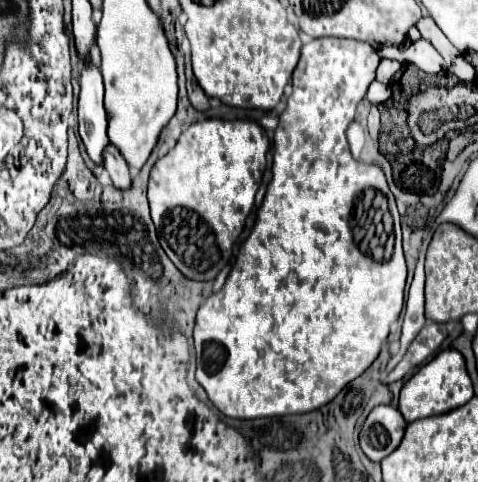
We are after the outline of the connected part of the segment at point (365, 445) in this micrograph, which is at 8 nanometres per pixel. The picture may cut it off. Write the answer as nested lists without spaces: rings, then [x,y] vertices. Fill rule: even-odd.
[[[378,405],[366,417],[360,431],[360,447],[372,461],[388,457],[402,441],[406,421],[402,413],[392,405]]]

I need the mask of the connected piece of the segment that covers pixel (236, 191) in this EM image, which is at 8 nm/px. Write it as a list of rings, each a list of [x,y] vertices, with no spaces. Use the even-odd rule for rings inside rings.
[[[204,119],[190,125],[180,135],[174,149],[168,151],[164,157],[160,157],[152,167],[150,185],[148,185],[152,221],[156,225],[162,249],[188,279],[210,281],[228,263],[232,255],[232,245],[238,239],[242,225],[254,207],[254,197],[262,173],[266,169],[268,147],[270,141],[266,137],[266,131],[254,121]]]

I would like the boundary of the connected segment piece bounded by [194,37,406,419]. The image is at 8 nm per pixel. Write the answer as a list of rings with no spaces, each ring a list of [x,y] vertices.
[[[322,37],[302,47],[300,63],[292,75],[292,95],[274,131],[272,181],[268,183],[264,203],[258,209],[248,239],[240,247],[224,289],[212,293],[196,315],[196,381],[226,417],[280,417],[308,413],[330,403],[342,387],[370,367],[392,323],[400,317],[406,287],[402,235],[398,235],[392,259],[378,263],[356,247],[348,225],[354,199],[368,187],[380,189],[388,197],[390,213],[398,221],[394,195],[388,189],[384,171],[376,165],[356,161],[346,141],[346,127],[354,119],[356,105],[364,99],[368,85],[374,81],[378,63],[378,51],[354,39]]]

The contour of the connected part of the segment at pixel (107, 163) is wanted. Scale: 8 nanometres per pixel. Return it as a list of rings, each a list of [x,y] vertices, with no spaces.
[[[108,143],[106,145],[106,155],[104,155],[104,169],[108,171],[112,183],[120,189],[128,189],[130,187],[130,173],[128,173],[128,163],[122,159],[122,153]]]

